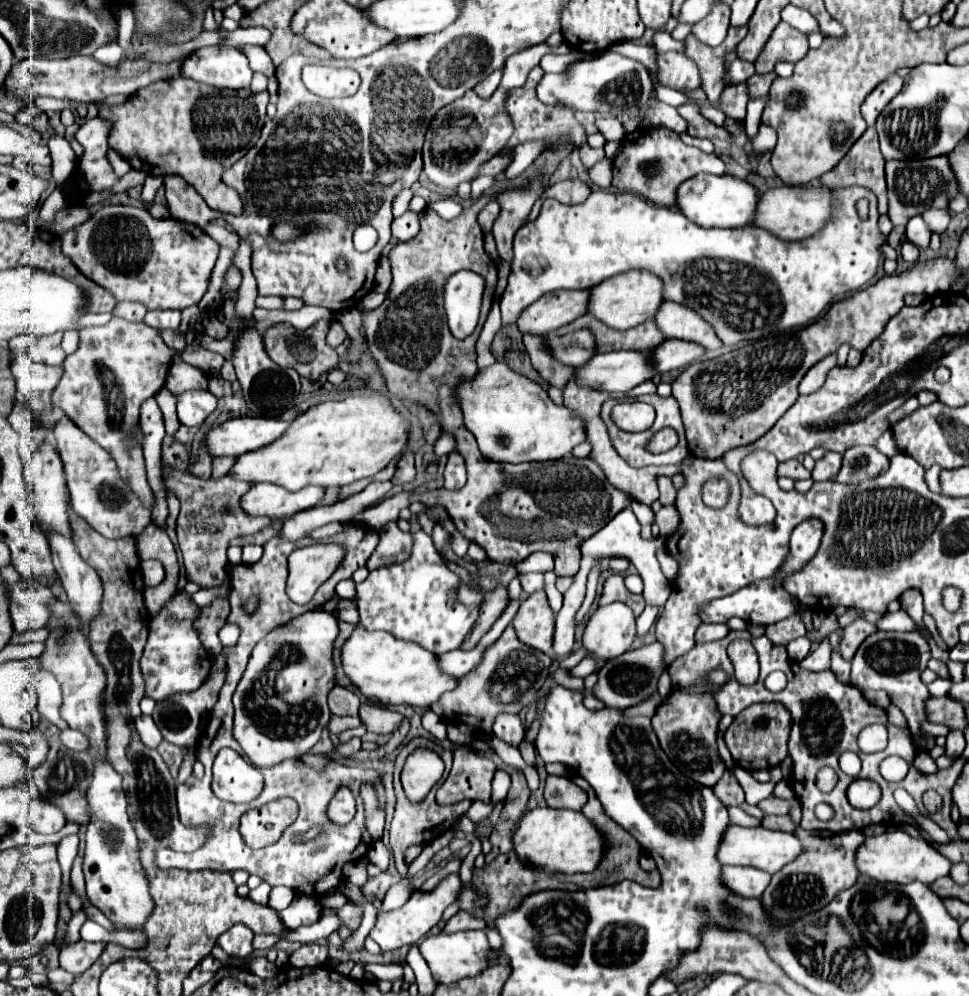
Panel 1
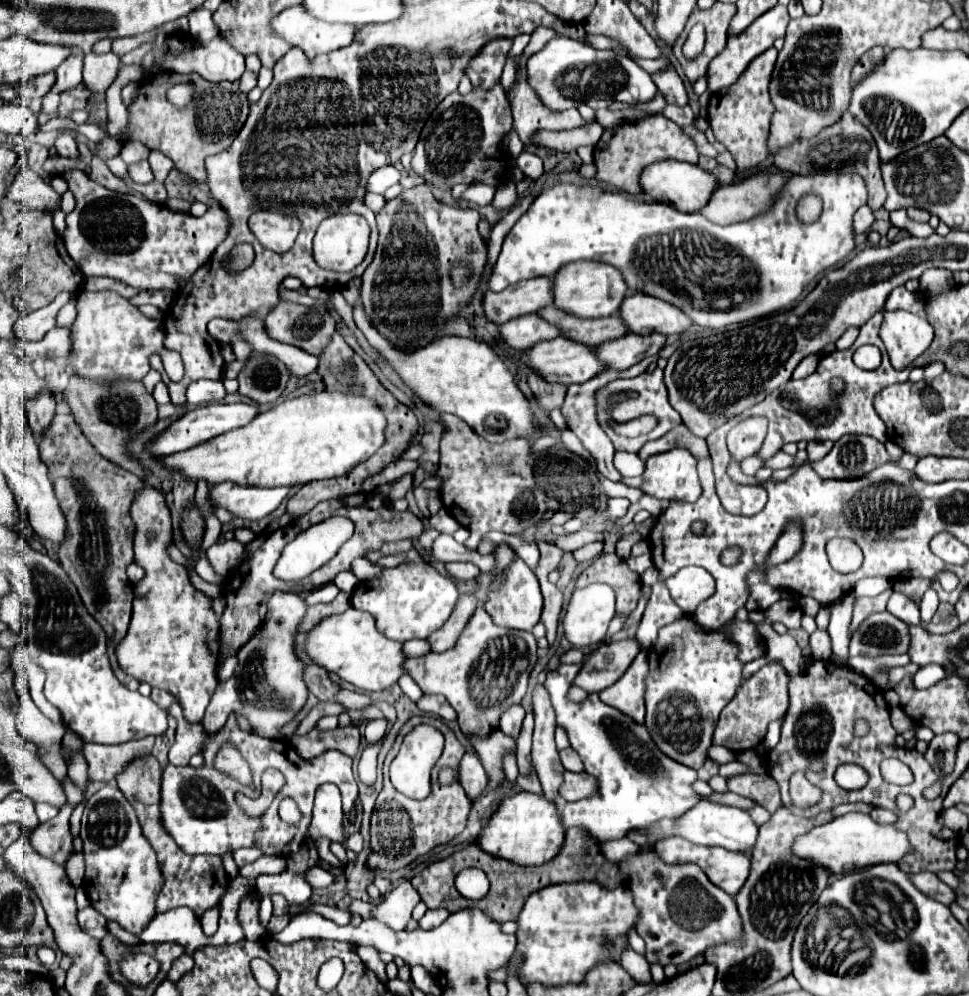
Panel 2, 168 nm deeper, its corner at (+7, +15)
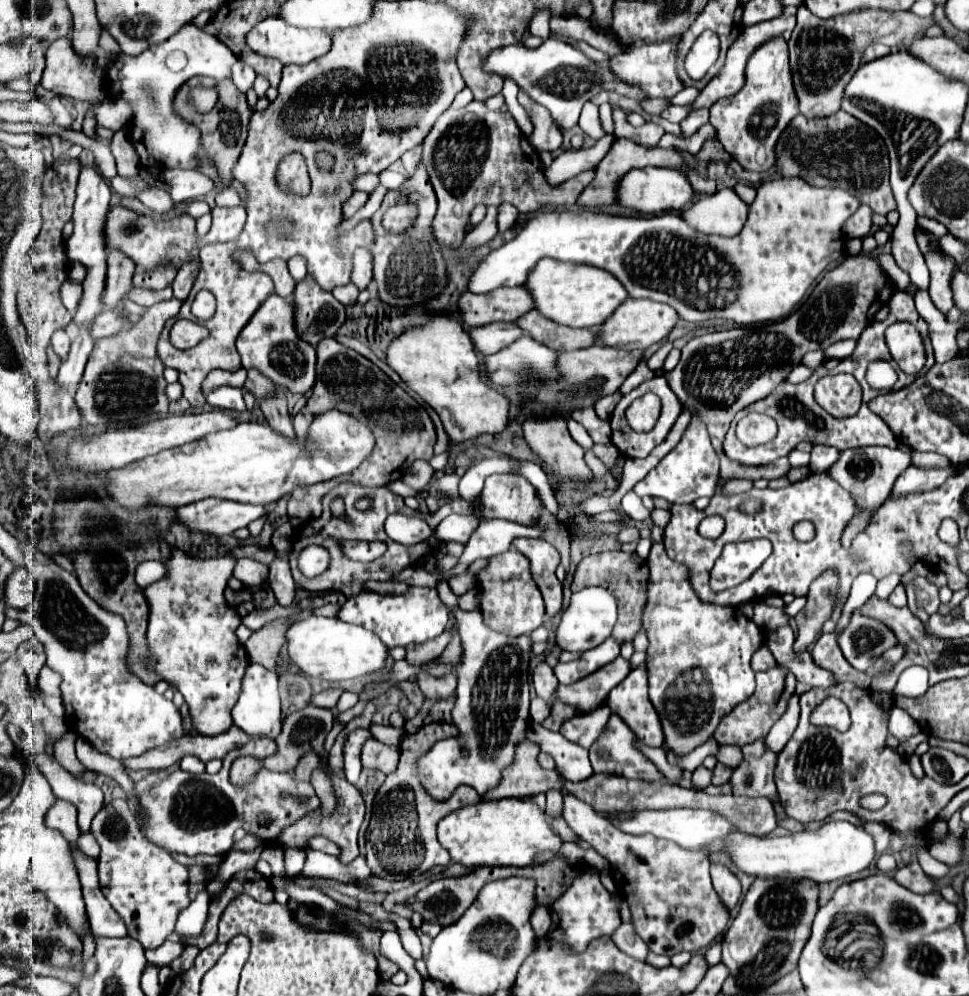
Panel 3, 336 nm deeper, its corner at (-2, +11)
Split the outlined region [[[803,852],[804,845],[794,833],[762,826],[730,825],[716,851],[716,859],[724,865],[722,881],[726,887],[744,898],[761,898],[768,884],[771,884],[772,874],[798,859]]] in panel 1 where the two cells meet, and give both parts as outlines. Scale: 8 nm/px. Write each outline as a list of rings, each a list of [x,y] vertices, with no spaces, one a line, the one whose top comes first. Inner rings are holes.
[[[730,825],[724,832],[723,841],[721,841],[716,851],[716,859],[725,866],[750,866],[756,867],[767,874],[775,874],[781,871],[785,865],[792,863],[792,860],[798,859],[804,852],[804,845],[794,833],[780,830],[758,827],[739,827],[739,825]]]
[[[750,866],[722,867],[722,881],[726,887],[744,898],[761,898],[768,884],[771,884],[772,874]]]

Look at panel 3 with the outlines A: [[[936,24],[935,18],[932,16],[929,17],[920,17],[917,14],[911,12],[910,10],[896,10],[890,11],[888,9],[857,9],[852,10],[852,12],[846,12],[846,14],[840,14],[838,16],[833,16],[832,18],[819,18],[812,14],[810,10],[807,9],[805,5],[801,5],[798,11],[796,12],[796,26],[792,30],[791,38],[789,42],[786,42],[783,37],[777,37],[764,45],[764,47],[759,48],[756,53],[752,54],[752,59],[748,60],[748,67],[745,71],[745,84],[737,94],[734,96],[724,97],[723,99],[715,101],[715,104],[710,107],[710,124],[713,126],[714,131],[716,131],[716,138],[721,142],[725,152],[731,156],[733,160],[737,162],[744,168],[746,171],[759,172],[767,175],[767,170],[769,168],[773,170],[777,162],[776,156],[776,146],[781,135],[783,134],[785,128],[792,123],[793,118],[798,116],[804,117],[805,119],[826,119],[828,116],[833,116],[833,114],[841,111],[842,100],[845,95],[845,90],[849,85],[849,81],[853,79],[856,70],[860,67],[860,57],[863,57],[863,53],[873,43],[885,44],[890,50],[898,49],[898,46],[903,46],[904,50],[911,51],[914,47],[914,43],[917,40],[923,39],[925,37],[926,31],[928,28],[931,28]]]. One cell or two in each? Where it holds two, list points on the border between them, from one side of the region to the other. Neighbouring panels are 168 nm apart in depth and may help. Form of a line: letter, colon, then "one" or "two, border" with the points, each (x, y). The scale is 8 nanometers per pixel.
A: two, border (788, 42), (789, 70), (799, 115)

